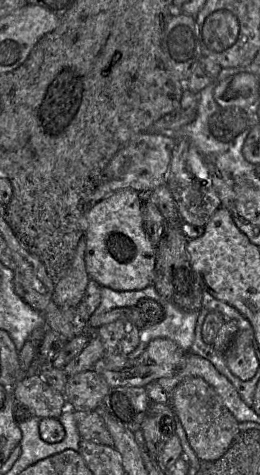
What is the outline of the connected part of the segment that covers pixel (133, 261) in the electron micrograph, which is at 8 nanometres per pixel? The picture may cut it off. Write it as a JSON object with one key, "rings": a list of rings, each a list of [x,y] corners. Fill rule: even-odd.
{"rings":[[[124,189],[92,204],[87,212],[86,270],[89,277],[101,286],[131,291],[153,284],[156,247],[144,229],[143,198],[133,189]]]}

